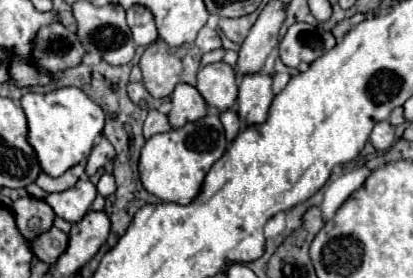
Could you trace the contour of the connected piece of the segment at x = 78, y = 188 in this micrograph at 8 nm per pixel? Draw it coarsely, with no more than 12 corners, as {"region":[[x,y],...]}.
{"region":[[89,177],[75,187],[49,193],[45,203],[57,217],[77,223],[89,211],[97,189]]}

